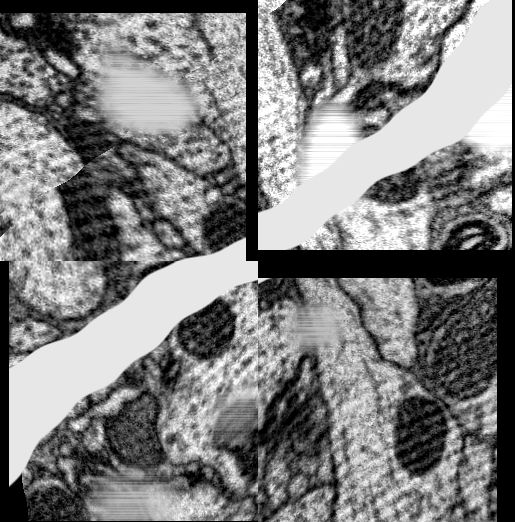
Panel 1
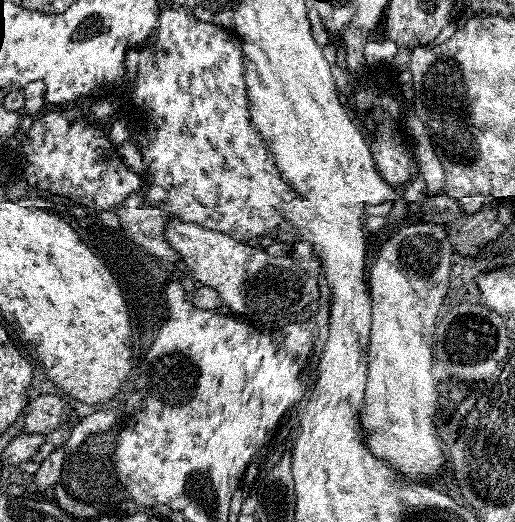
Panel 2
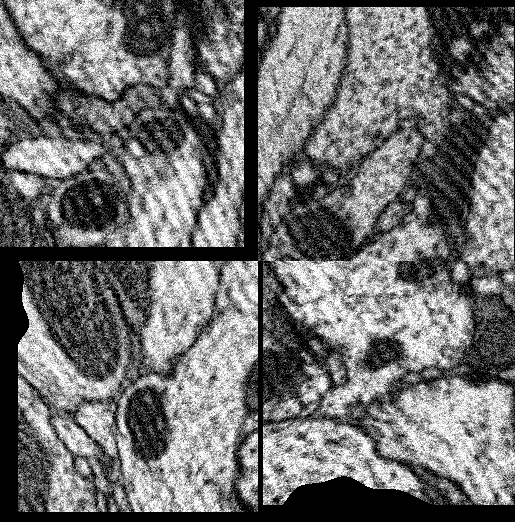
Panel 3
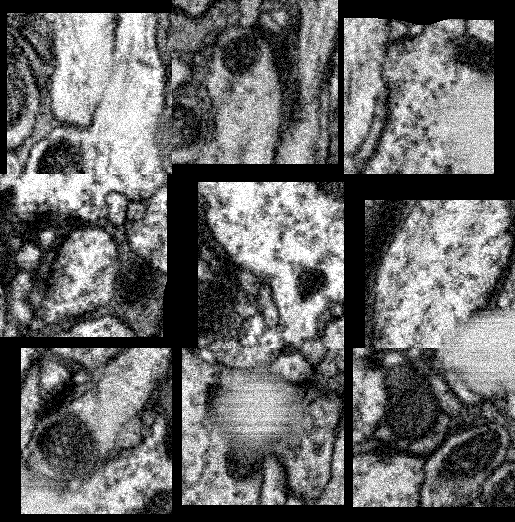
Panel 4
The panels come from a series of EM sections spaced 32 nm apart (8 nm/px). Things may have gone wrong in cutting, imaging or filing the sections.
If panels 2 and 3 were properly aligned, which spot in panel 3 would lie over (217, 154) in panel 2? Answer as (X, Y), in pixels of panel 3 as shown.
(385, 78)

